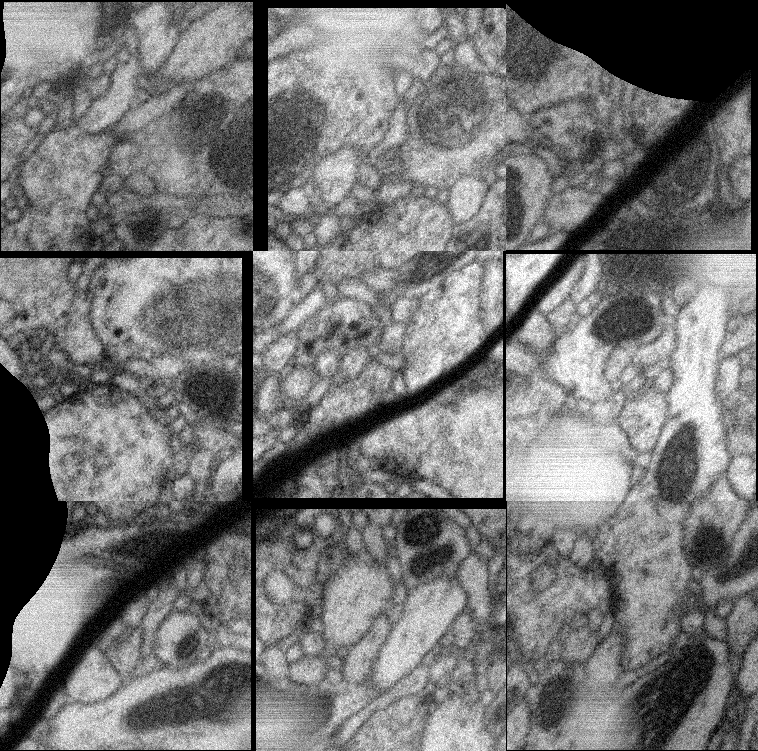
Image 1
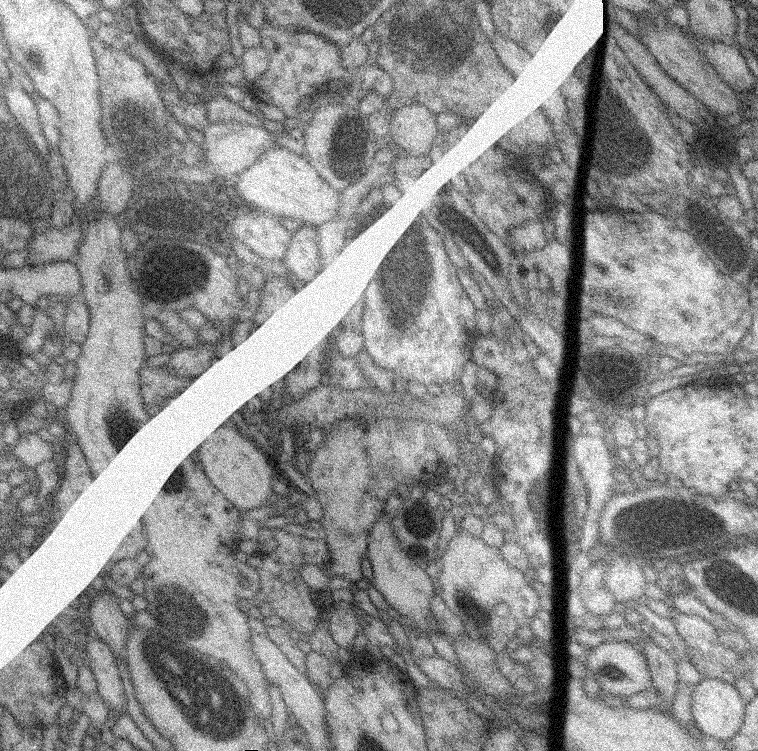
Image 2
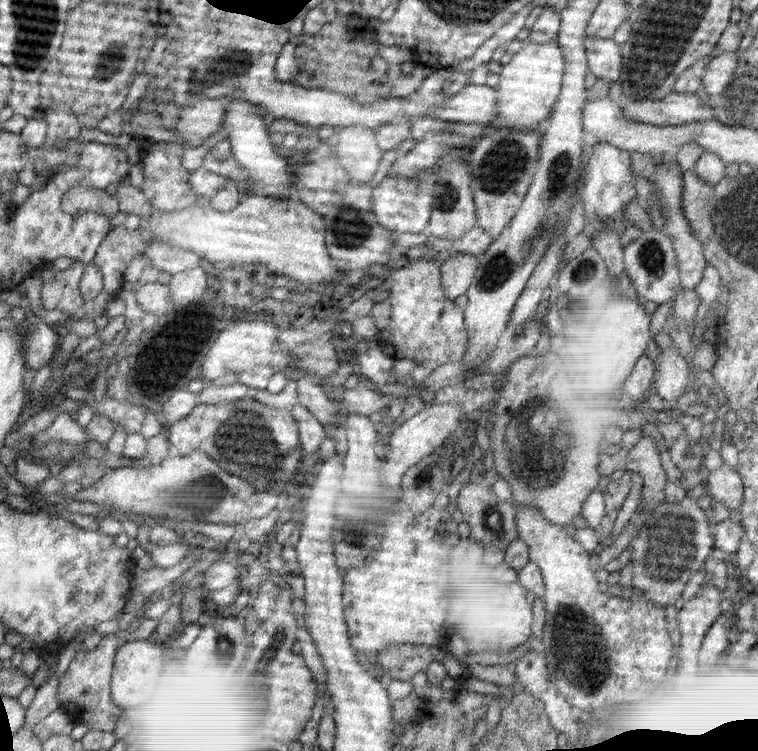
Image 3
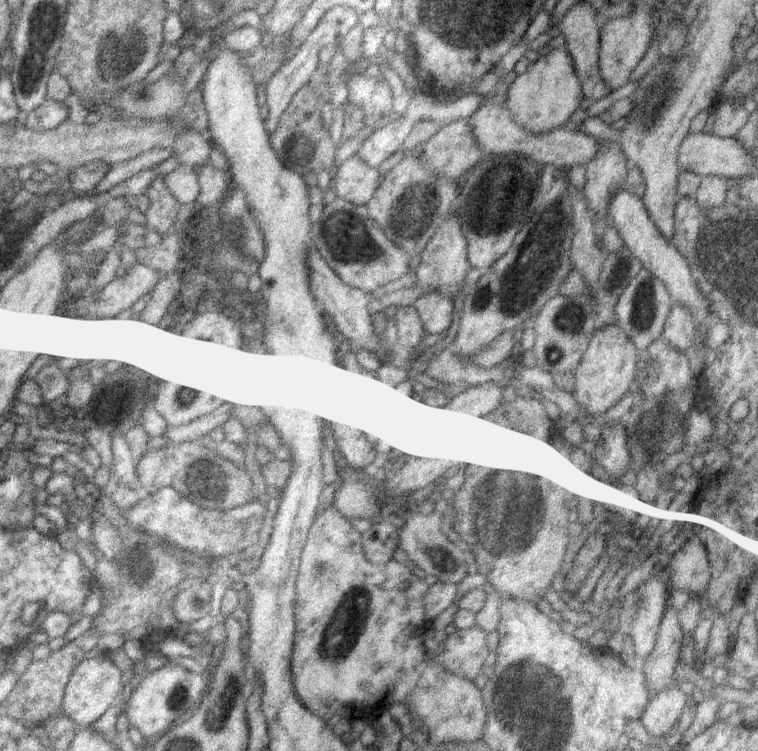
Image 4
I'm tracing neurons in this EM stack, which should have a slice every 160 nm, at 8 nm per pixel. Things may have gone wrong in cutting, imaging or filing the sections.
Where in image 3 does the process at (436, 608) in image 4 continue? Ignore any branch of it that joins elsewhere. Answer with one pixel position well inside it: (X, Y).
(465, 558)

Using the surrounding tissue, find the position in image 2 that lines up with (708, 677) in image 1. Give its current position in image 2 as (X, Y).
(144, 650)

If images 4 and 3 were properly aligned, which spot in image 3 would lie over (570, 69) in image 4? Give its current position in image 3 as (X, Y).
(568, 37)

